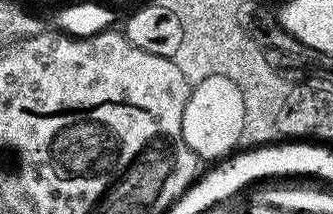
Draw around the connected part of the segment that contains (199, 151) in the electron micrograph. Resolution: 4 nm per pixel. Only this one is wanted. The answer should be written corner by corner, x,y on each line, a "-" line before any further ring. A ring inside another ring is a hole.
223,76
204,78
199,84
191,87
190,97
184,106
184,122
182,123
184,142
188,142
188,146
197,154
199,161
221,161
223,158
229,157
239,147
238,139
240,138
240,130
244,130
245,113
244,94
240,94
240,86
236,86
236,82
232,82
232,78
224,78

